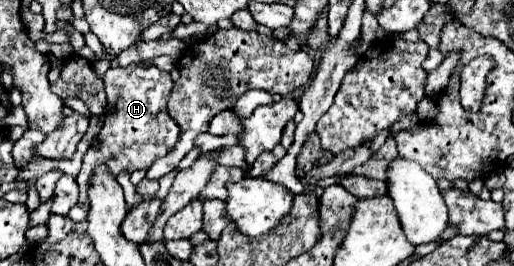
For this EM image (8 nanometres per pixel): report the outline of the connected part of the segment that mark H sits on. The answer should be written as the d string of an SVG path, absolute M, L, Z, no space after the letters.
M136 63L124 69L108 69L102 79L108 95L108 105L104 111L106 121L98 133L100 145L92 145L88 149L88 153L84 155L82 171L76 177L80 185L80 199L78 205L68 213L68 217L74 221L84 221L88 217L88 189L96 167L106 165L114 177L118 177L122 171L134 173L136 169L146 169L156 159L164 157L168 151L174 149L174 145L180 139L180 127L168 113L168 99L174 89L174 81L168 71L162 71L156 65Z

